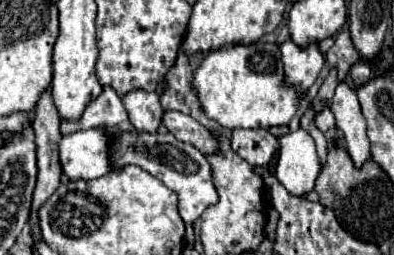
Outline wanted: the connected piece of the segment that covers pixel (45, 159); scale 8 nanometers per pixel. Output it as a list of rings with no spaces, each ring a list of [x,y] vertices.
[[[47,89],[39,105],[35,109],[35,153],[37,153],[37,187],[33,193],[33,239],[41,239],[39,227],[37,227],[37,209],[53,195],[55,187],[59,187],[61,177],[59,175],[59,157],[57,157],[57,143],[61,139],[59,131],[59,113],[55,105],[51,103],[51,91]]]

